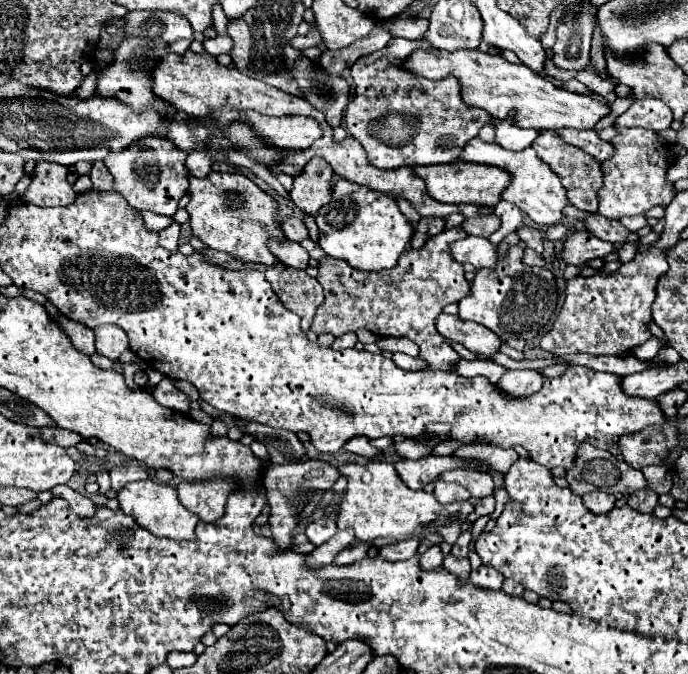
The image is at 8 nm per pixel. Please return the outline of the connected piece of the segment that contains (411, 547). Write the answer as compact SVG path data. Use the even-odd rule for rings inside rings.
M418 540L394 542L394 544L378 548L378 556L384 560L408 560L416 554L416 548L418 548Z

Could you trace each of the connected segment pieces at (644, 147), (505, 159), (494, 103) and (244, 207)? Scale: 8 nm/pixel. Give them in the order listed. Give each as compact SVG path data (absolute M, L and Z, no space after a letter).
M618 128L618 136L612 140L616 152L610 160L602 162L604 170L604 186L600 188L600 208L598 212L606 218L622 218L628 214L646 214L656 204L670 204L672 184L668 184L666 170L668 170L668 150L656 140L654 132L644 128Z
M474 138L474 140L470 140L470 144L466 144L460 160L498 166L498 168L508 170L512 174L512 184L502 192L502 198L516 204L536 224L554 226L566 218L564 216L564 208L568 206L566 188L562 186L560 176L556 176L552 172L552 168L534 152L534 148L526 148L522 152L510 152L510 150L500 148L498 144L488 144L488 142L482 142L480 138Z
M416 50L406 58L404 66L432 80L440 80L452 72L462 84L462 100L466 104L484 108L498 120L506 118L510 110L516 110L516 124L520 128L594 130L596 124L610 114L608 104L598 102L586 94L576 94L558 88L550 80L530 72L530 68L526 68L524 64L510 64L500 54L484 54L480 50L458 50L458 52Z
M212 172L208 178L190 178L190 214L192 234L202 240L204 246L220 252L230 252L240 262L278 264L280 260L270 252L268 240L286 240L282 222L278 220L278 202L260 190L248 176L240 172Z

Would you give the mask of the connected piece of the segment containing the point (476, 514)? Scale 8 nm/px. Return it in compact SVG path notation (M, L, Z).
M486 496L482 500L476 500L474 502L474 512L470 514L470 522L478 520L480 516L486 516L486 514L492 514L494 512L494 496Z

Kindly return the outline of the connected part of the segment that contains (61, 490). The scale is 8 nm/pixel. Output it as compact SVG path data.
M64 484L64 486L54 486L50 492L52 492L54 498L66 500L68 508L70 508L78 518L92 518L92 516L96 514L96 504L94 504L88 496L82 496L82 494L78 494L76 490L72 490L68 484Z

